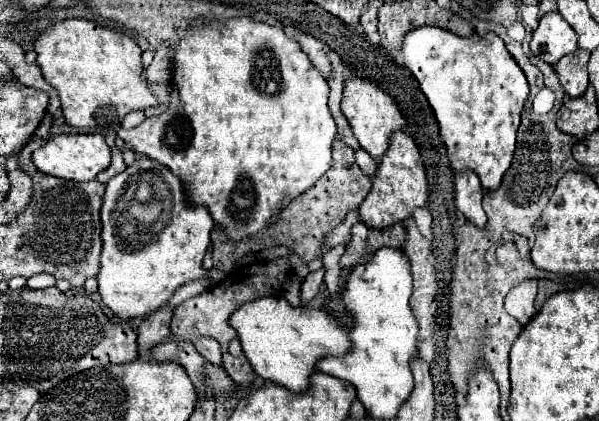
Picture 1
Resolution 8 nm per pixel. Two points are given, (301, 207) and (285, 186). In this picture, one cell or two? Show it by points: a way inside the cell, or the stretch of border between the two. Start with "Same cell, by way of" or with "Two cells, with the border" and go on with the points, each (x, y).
Two cells, with the border (263, 230), (278, 219), (280, 212), (292, 200), (295, 200), (295, 197), (302, 195), (307, 189), (315, 185), (333, 166), (332, 144), (336, 138)

